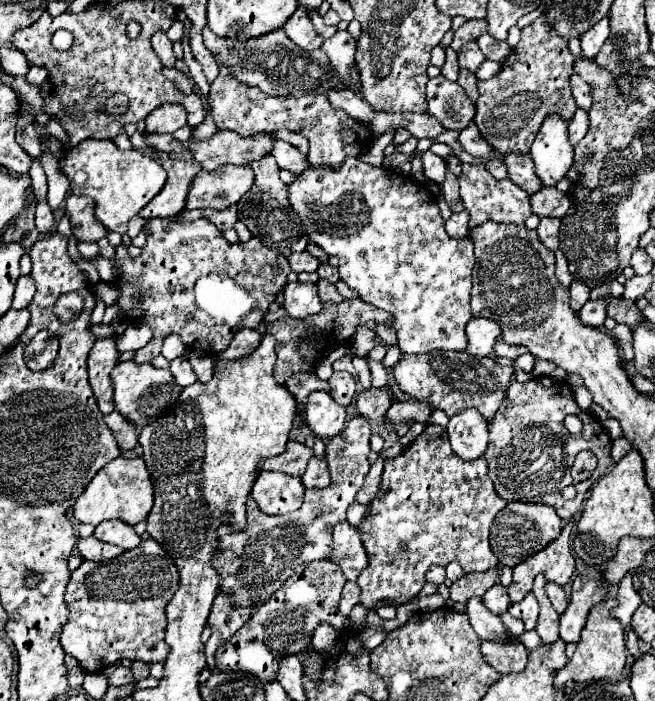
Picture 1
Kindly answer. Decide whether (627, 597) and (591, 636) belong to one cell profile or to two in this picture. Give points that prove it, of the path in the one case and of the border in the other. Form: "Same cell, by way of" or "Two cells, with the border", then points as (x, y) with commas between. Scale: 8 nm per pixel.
Two cells, with the border (614, 603), (613, 609), (611, 610), (612, 617), (615, 617), (618, 621), (620, 621), (620, 623), (624, 626), (624, 629), (626, 631)

